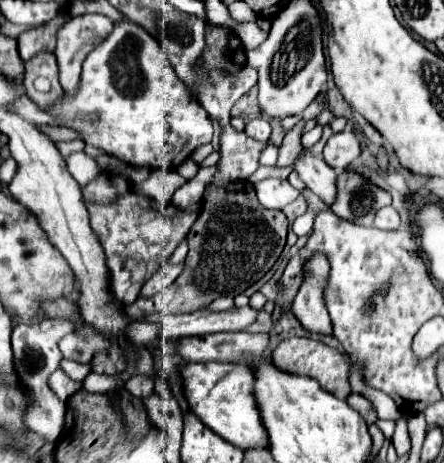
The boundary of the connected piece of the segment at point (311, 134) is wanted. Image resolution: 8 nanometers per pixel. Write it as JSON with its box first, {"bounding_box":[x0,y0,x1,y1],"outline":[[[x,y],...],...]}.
{"bounding_box":[301,125,323,147],"outline":[[[315,125],[311,131],[303,133],[301,143],[303,143],[305,147],[313,147],[313,145],[315,145],[315,143],[321,139],[321,135],[323,135],[323,127],[321,127],[321,125]]]}

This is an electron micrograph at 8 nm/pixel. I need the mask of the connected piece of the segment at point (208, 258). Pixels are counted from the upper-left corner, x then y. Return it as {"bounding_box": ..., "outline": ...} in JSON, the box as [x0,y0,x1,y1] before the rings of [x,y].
{"bounding_box":[123,181,287,319],"outline":[[[239,181],[239,183],[227,183],[227,185],[205,185],[203,193],[203,207],[199,211],[197,223],[191,227],[187,241],[189,241],[189,253],[185,259],[185,269],[177,277],[173,285],[163,289],[155,297],[139,297],[135,303],[123,307],[123,313],[127,319],[143,319],[153,313],[191,313],[207,307],[221,295],[239,295],[253,283],[257,283],[279,259],[283,245],[287,237],[287,217],[281,211],[265,211],[255,197],[255,189],[251,183]]]}

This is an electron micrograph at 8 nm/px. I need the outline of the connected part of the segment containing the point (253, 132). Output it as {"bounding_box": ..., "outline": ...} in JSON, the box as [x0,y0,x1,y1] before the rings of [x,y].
{"bounding_box":[245,117,271,141],"outline":[[[253,117],[253,119],[249,119],[245,133],[257,141],[267,141],[271,135],[271,125],[263,117]]]}

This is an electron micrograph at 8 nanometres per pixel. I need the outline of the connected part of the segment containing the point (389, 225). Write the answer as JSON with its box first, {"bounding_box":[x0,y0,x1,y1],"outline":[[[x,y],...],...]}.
{"bounding_box":[373,207,401,229],"outline":[[[383,207],[383,209],[377,211],[373,225],[377,229],[399,229],[401,219],[399,219],[399,213],[393,207]]]}

